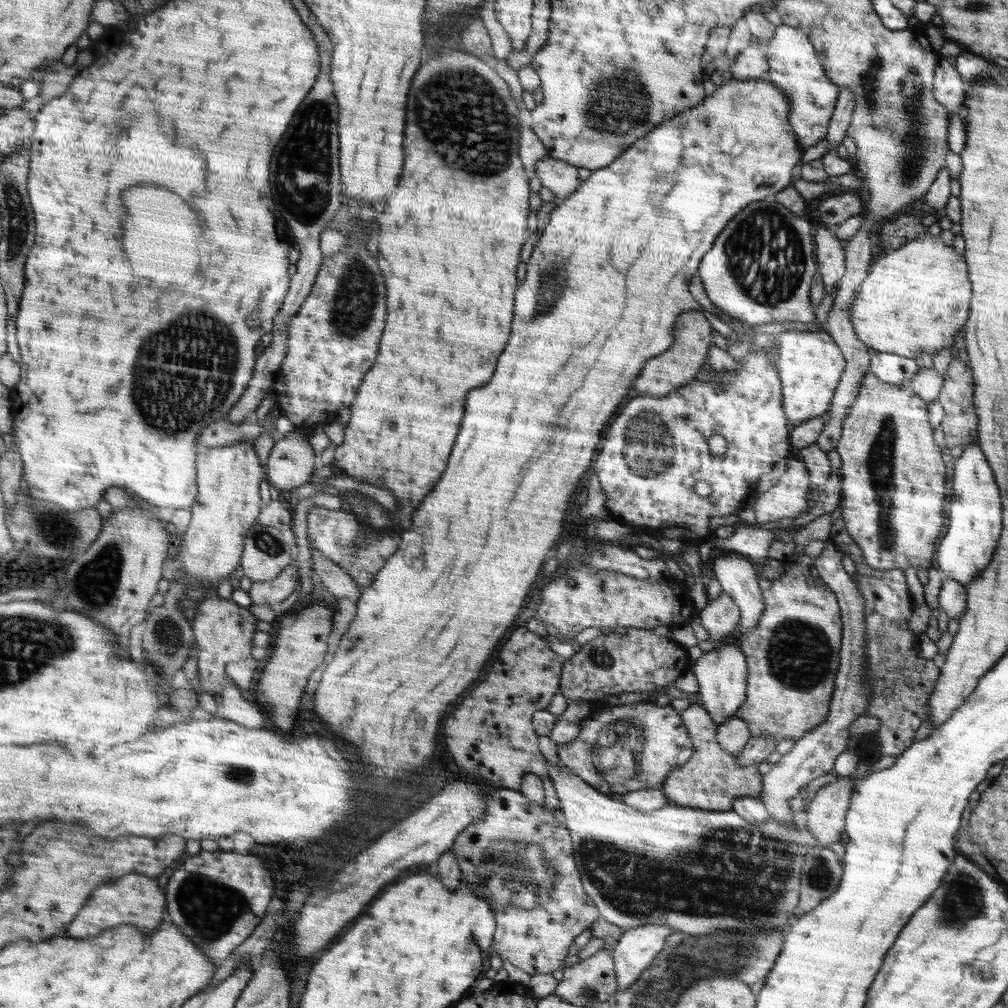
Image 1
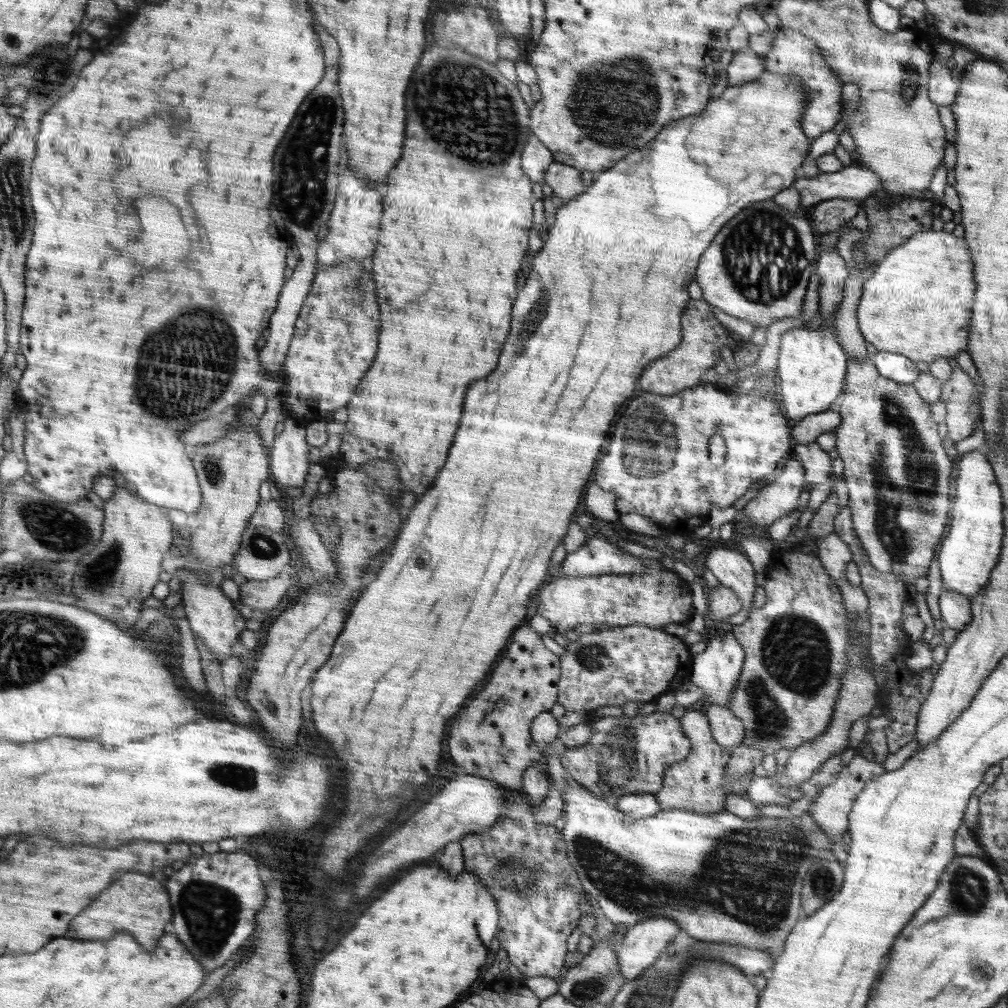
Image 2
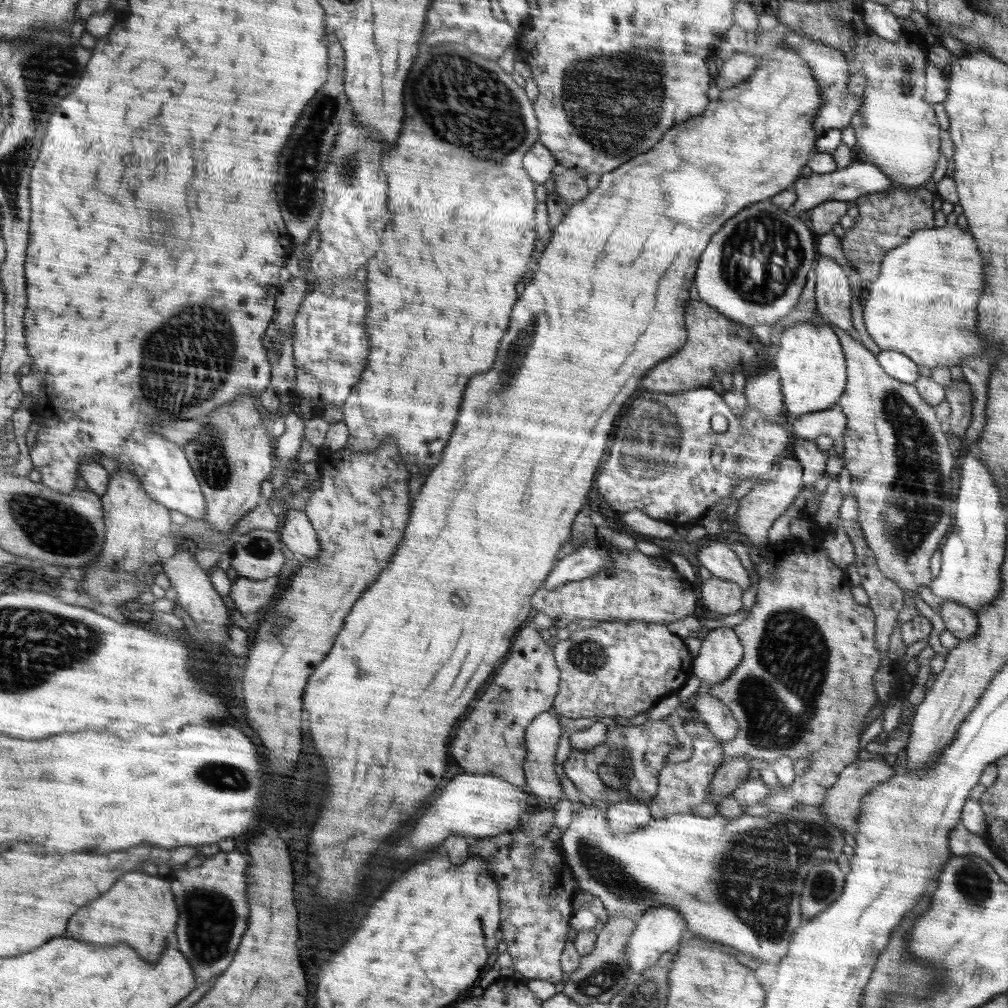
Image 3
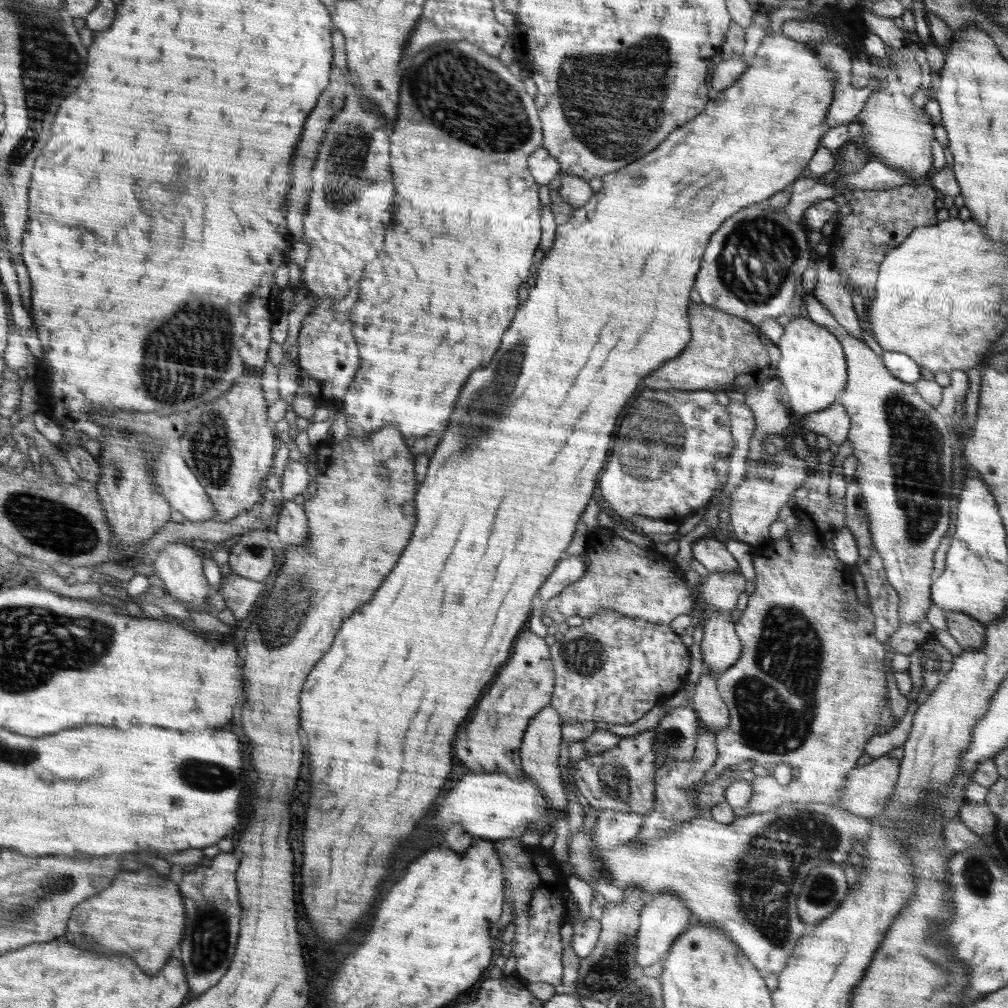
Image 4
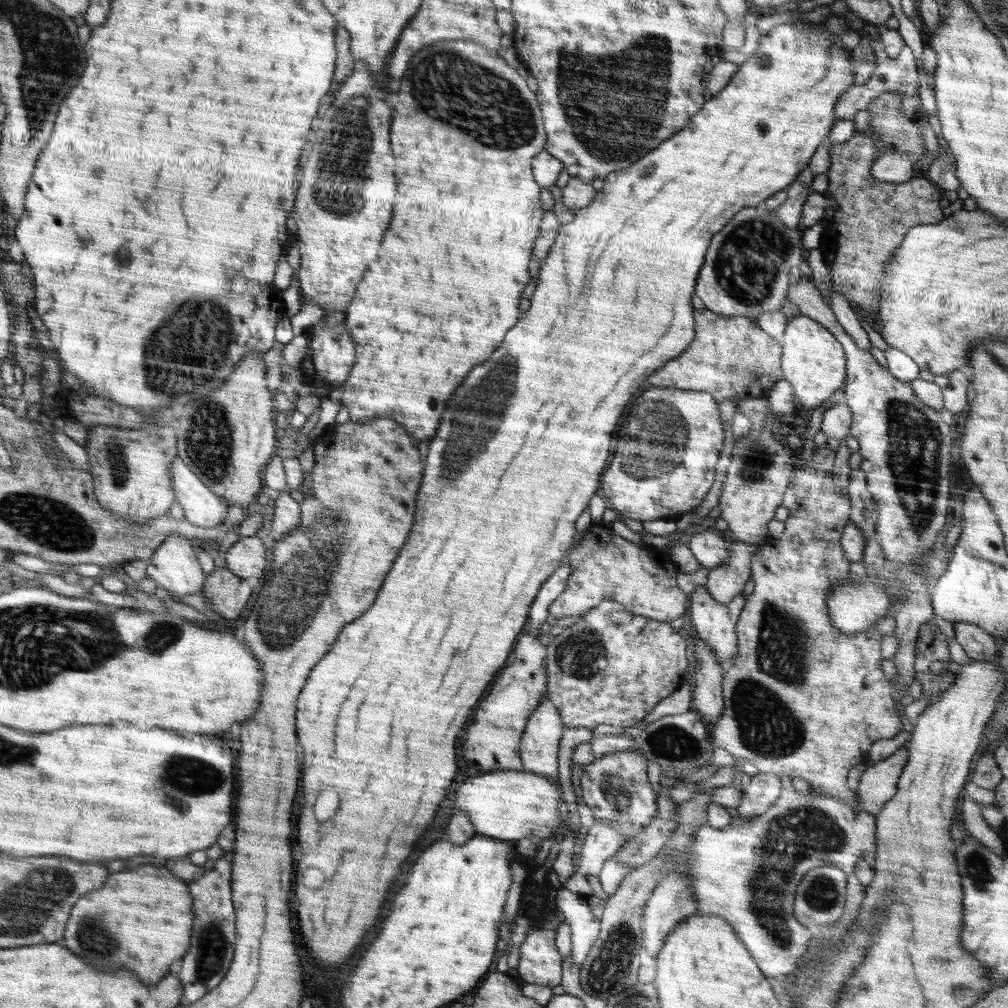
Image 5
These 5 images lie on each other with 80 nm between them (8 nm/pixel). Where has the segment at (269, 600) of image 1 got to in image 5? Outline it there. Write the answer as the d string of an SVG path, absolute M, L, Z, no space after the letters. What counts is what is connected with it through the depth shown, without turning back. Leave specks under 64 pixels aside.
M218 567L205 575L205 584L201 588L201 593L209 600L209 609L228 621L238 619L252 592L254 586L250 586L246 580L227 568Z

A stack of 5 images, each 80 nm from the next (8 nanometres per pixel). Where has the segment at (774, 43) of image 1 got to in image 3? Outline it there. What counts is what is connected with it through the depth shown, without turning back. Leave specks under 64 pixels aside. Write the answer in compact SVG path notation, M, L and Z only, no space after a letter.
M794 31L788 33L787 37L784 37L780 43L790 47L799 57L806 60L816 82L819 84L823 105L820 107L819 113L815 114L813 129L818 134L822 134L828 129L843 129L849 126L851 124L851 118L863 103L863 94L859 97L849 91L847 84L852 74L849 72L848 60L845 54L842 54L840 50L825 45L819 40L809 39Z

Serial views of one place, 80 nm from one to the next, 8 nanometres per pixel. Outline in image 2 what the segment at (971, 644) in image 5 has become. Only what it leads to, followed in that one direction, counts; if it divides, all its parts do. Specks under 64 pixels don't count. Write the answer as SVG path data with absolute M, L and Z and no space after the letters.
M943 590L939 598L941 619L946 628L952 628L957 633L962 633L971 621L970 600L953 590Z

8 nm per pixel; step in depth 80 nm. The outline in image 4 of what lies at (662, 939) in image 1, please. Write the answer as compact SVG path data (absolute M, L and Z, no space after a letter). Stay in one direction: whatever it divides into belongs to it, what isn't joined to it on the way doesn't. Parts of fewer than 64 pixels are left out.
M658 893L654 900L646 903L640 911L639 929L635 938L635 958L638 970L654 965L662 956L666 956L667 950L673 942L692 924L690 909L674 894Z

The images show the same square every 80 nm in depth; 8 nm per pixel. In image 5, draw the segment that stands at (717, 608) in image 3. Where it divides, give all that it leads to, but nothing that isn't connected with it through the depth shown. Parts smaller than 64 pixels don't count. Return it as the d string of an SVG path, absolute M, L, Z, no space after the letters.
M737 541L728 546L729 558L716 568L707 571L704 586L714 600L726 604L744 590L744 585L751 577L753 554L761 543Z

